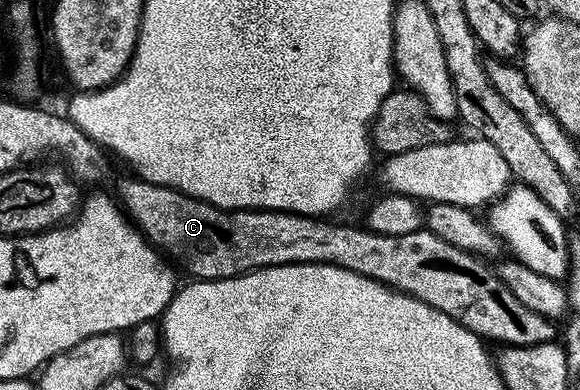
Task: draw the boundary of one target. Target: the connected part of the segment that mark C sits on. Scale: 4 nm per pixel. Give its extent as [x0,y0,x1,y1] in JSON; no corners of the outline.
[118,176,557,346]

